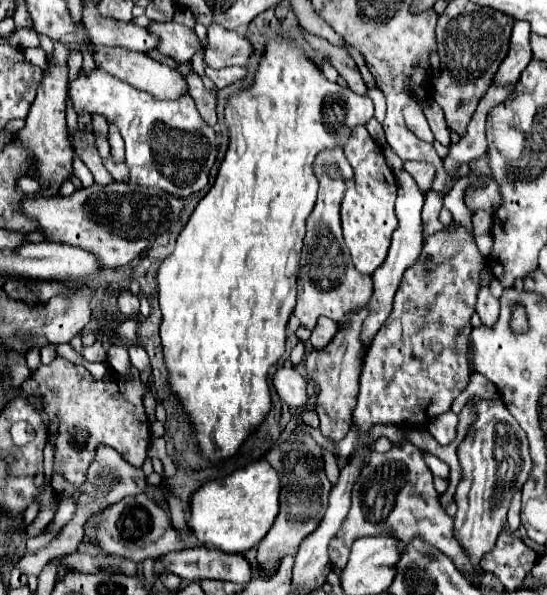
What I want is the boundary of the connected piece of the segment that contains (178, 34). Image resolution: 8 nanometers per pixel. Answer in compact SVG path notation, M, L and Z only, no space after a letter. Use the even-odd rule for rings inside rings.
M151 22L147 30L157 36L157 50L165 56L171 56L175 62L189 64L193 54L199 50L199 38L195 32L177 22Z

